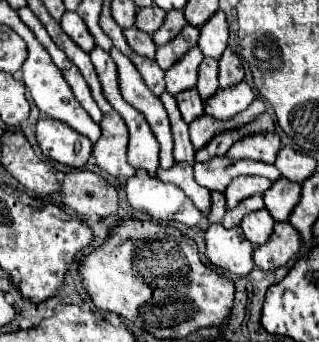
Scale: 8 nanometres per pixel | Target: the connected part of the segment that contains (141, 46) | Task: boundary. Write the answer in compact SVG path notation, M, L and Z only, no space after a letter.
M129 27L123 31L127 43L131 45L131 49L143 57L149 57L149 59L155 59L155 43L151 39L151 35L139 31L137 27Z

